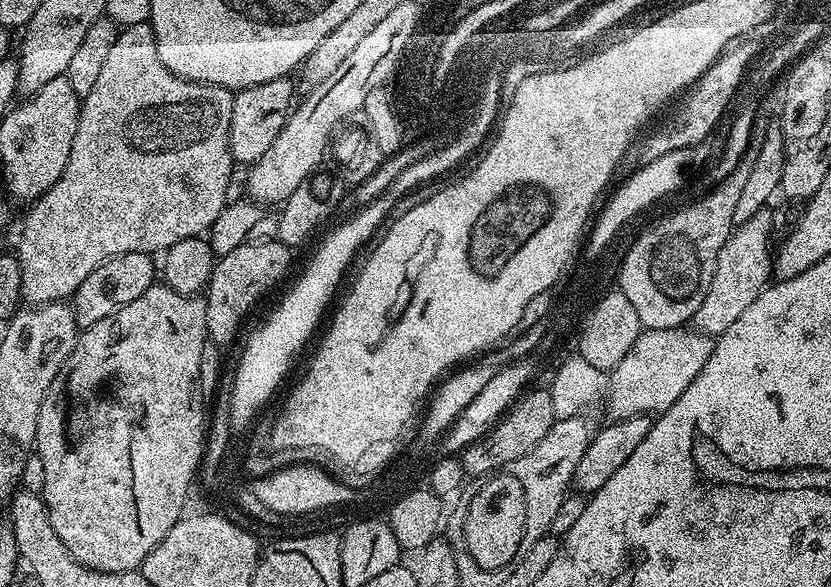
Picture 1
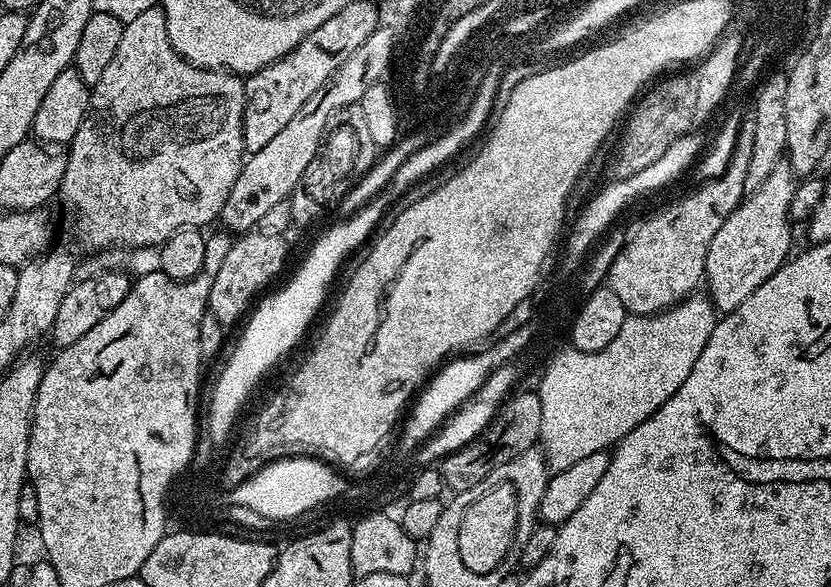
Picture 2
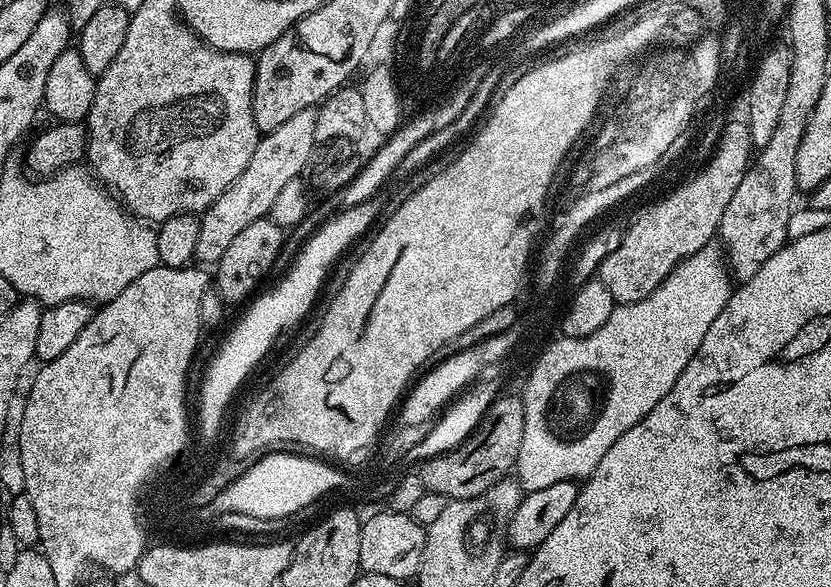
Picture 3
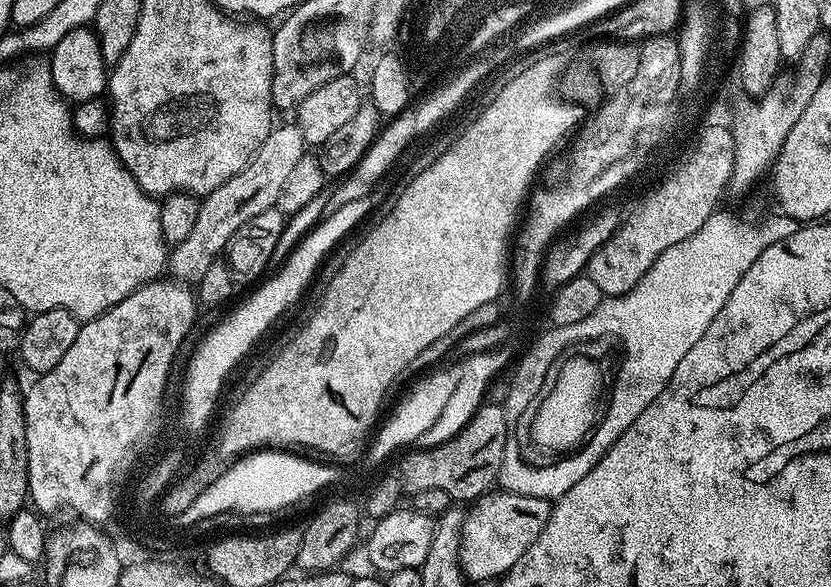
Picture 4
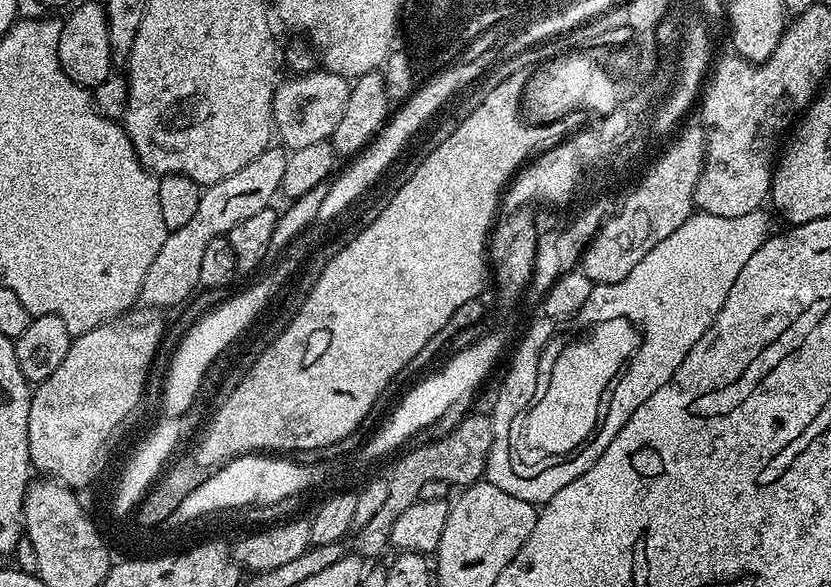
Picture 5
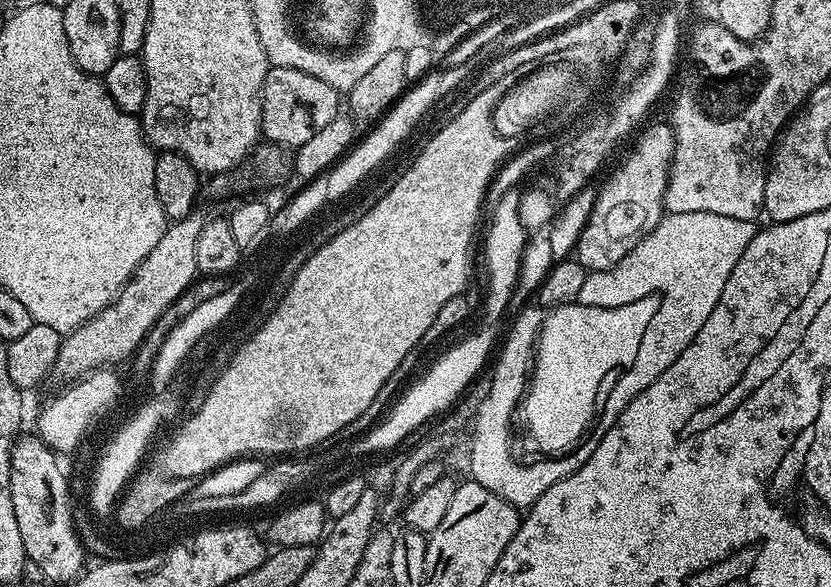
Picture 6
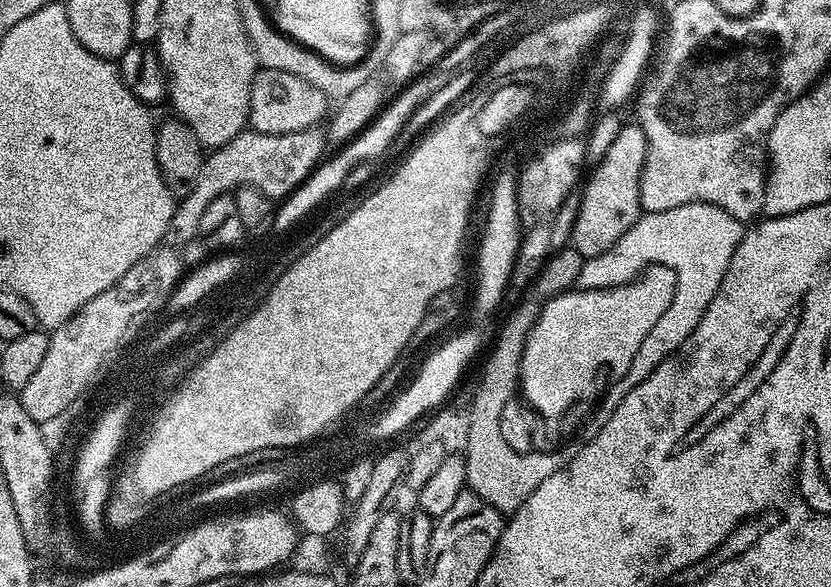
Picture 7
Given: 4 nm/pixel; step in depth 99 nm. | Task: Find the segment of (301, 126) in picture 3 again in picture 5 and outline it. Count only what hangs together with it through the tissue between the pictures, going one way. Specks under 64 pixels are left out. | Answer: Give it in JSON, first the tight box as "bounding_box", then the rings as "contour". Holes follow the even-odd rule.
{"bounding_box":[139,146,287,309],"contour":[[[270,146],[265,152],[258,154],[254,162],[242,166],[238,174],[230,174],[230,178],[222,178],[222,182],[207,185],[200,193],[198,211],[194,213],[194,218],[190,218],[186,226],[168,233],[162,250],[158,250],[158,258],[154,258],[150,270],[146,270],[146,282],[142,282],[139,303],[155,306],[157,309],[179,309],[201,287],[199,274],[206,246],[214,239],[227,237],[230,229],[238,222],[250,218],[250,214],[258,214],[258,210],[273,203],[272,199],[280,192],[287,161],[283,147]]]}

